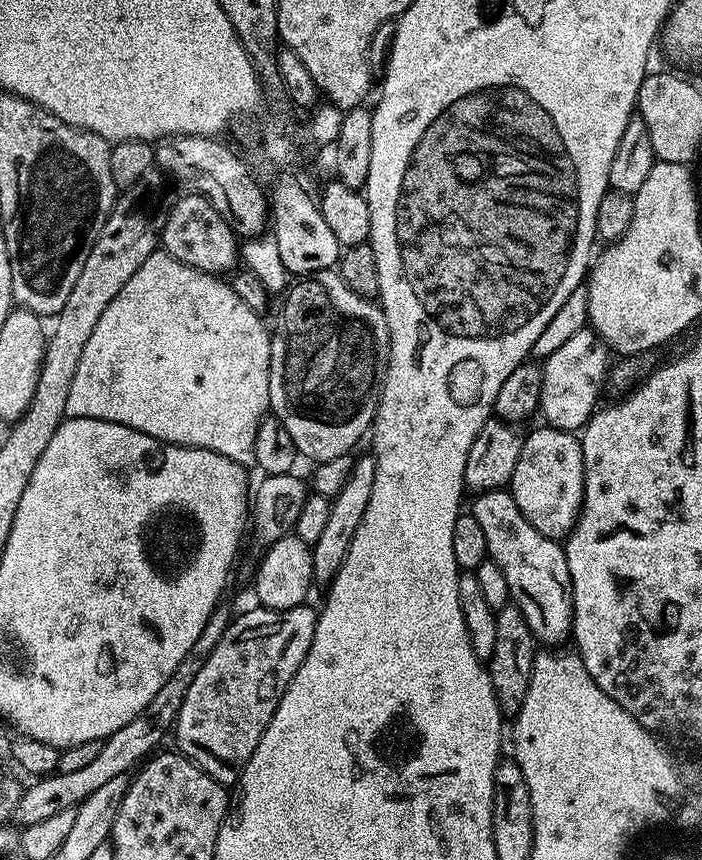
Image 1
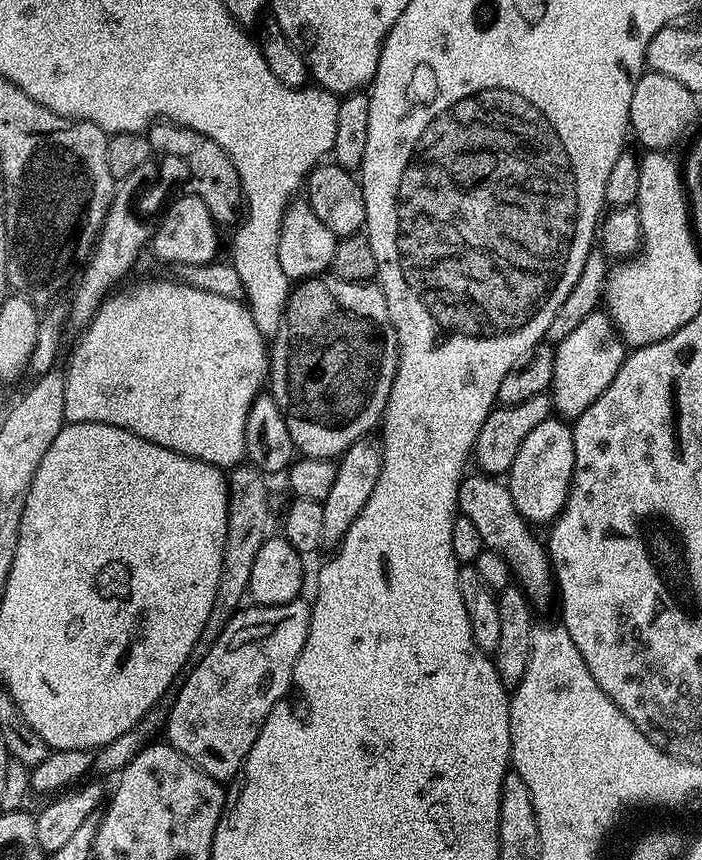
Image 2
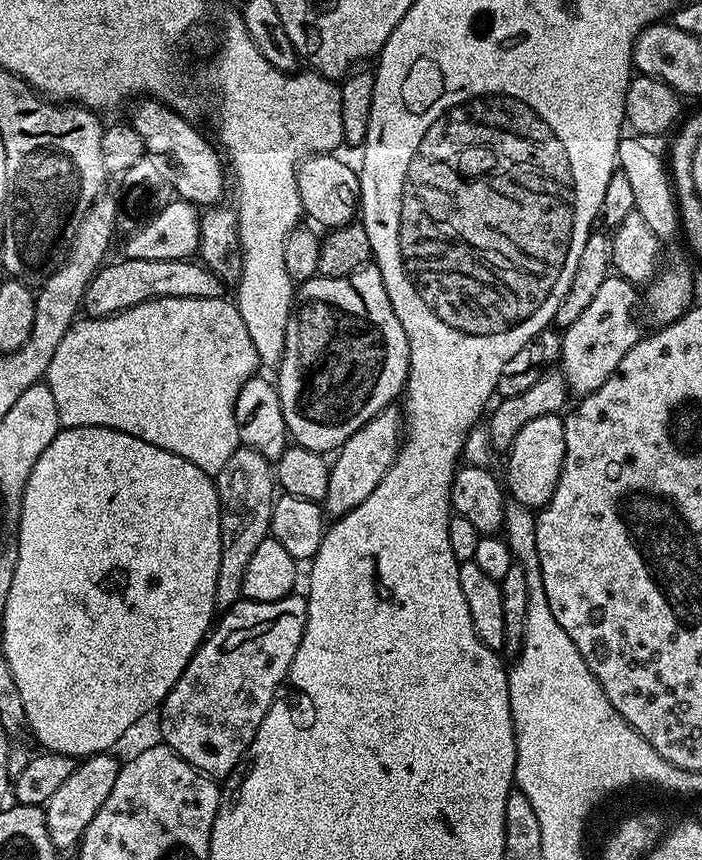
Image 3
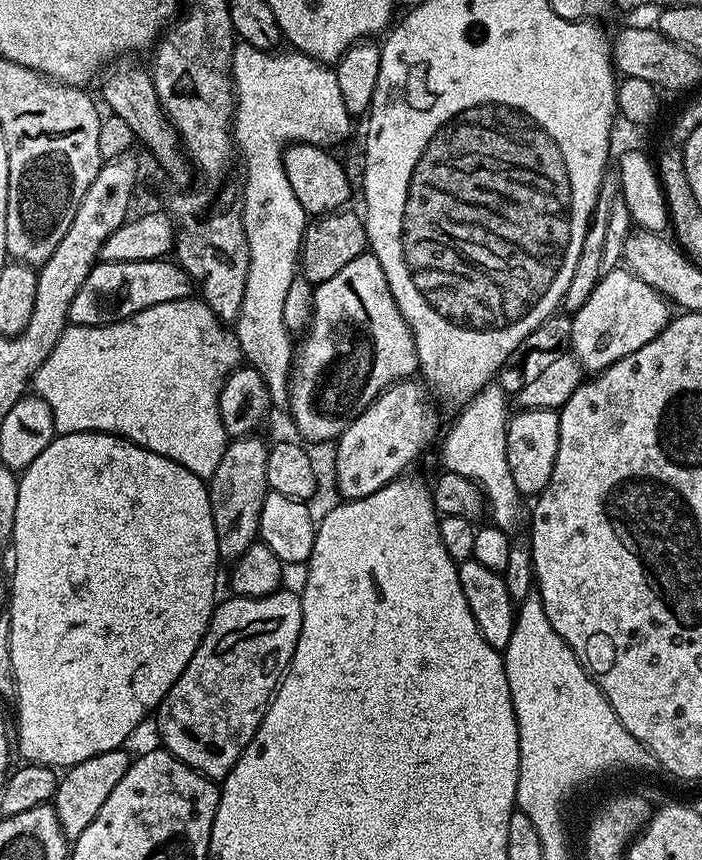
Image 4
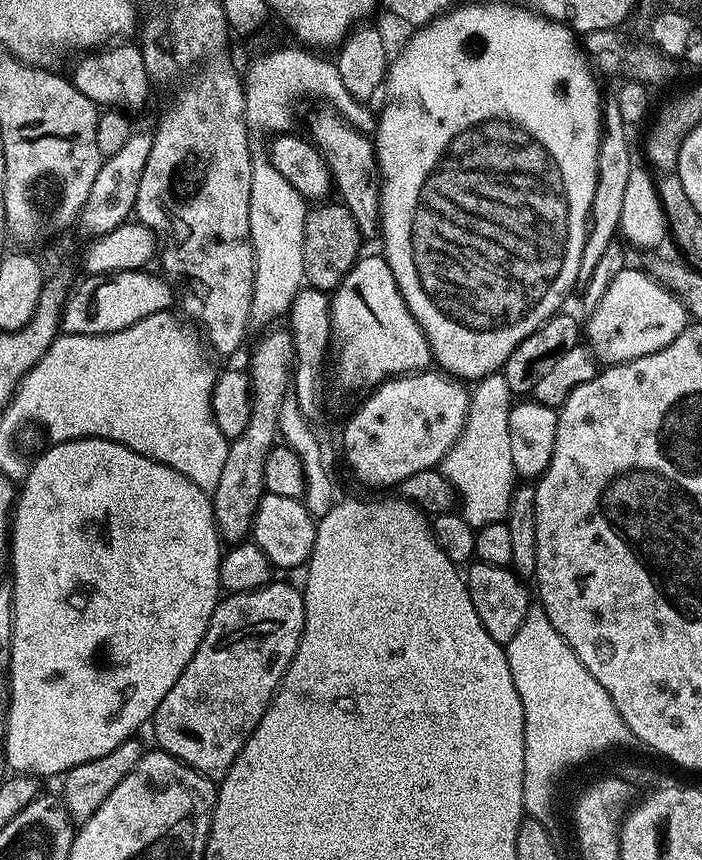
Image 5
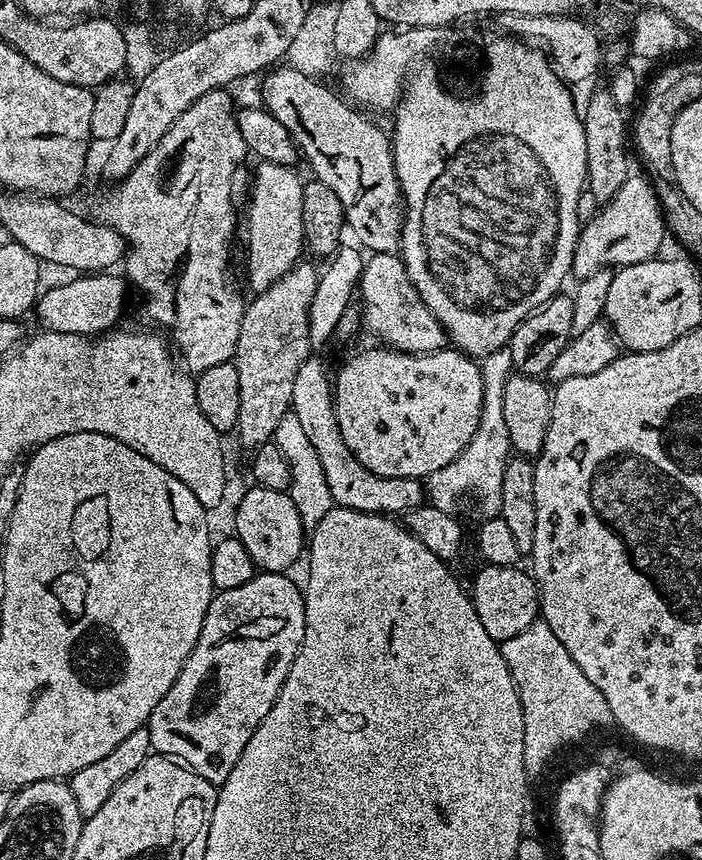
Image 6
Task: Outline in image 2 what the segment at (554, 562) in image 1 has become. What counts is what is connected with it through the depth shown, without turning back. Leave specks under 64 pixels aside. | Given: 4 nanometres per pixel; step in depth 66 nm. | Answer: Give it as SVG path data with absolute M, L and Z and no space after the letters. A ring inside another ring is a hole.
M487 474L465 475L460 481L456 506L459 515L470 518L474 522L478 534L482 534L485 548L492 548L510 566L515 583L528 595L533 605L553 603L554 577L552 564L548 560L548 549L535 536L533 529L525 520L524 515L514 506L514 498L510 494L507 483L503 479Z

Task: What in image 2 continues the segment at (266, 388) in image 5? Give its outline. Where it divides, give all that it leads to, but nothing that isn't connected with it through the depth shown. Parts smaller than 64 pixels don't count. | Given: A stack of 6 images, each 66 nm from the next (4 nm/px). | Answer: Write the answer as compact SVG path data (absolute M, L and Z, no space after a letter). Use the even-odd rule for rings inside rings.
M244 462L227 473L228 481L228 529L222 554L222 574L218 578L218 589L210 606L209 617L202 628L199 647L207 648L217 641L218 635L226 628L230 618L239 611L242 598L245 599L249 588L250 574L254 558L262 542L270 535L268 529L268 488L264 485L265 473L251 463Z

